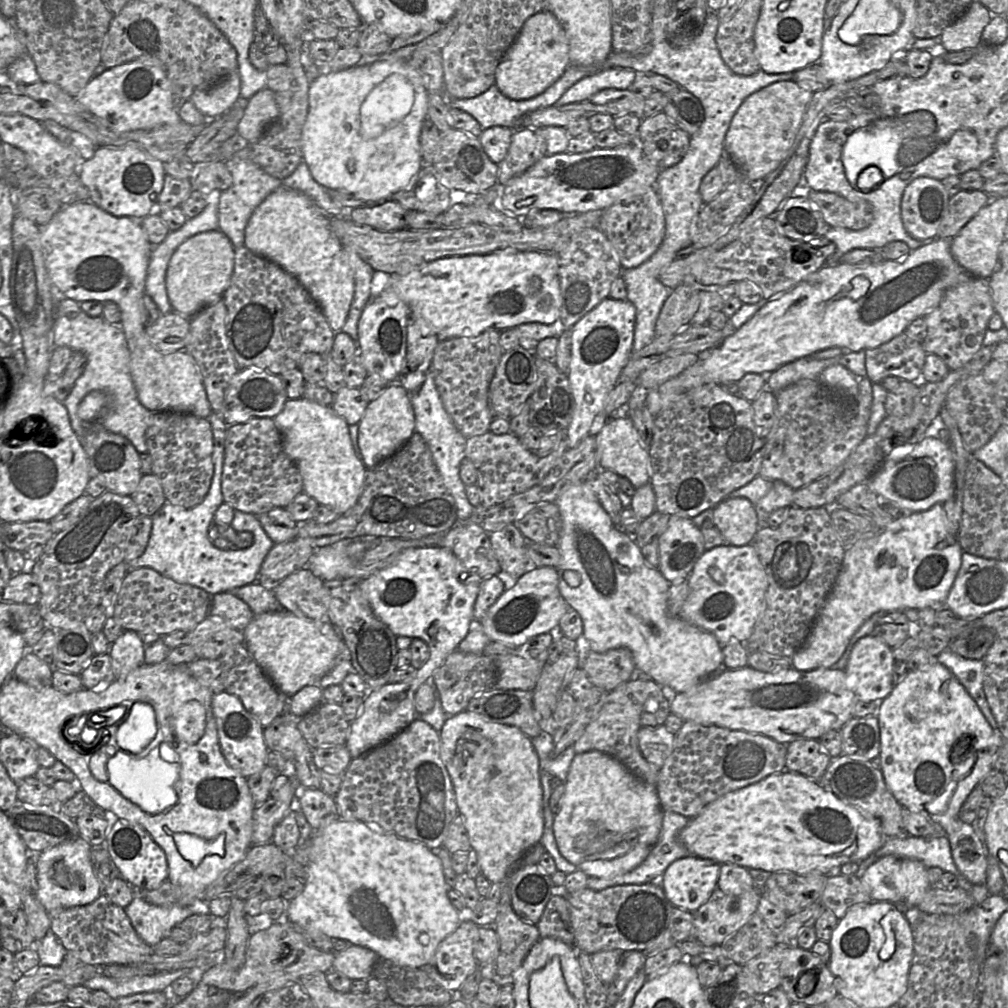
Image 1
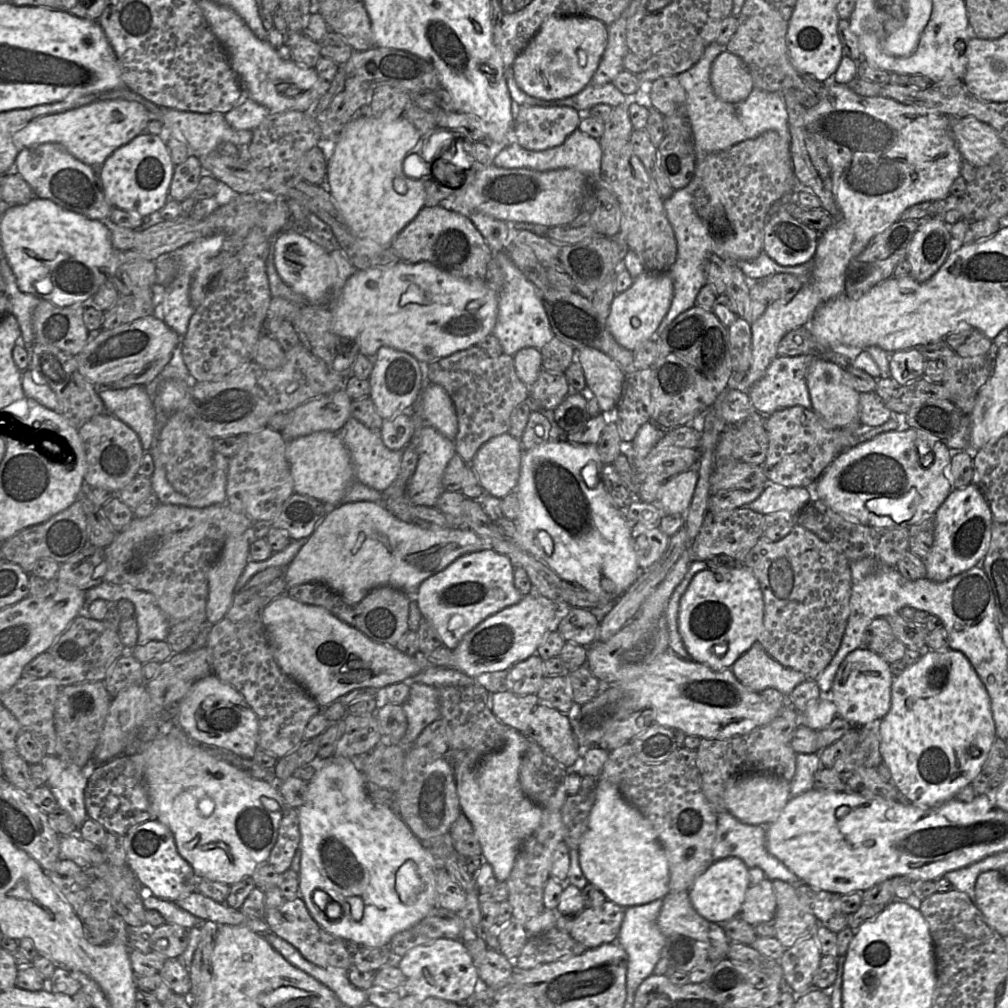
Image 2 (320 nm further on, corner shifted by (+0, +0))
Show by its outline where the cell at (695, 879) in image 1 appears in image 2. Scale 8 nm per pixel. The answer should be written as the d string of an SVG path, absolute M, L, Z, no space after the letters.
M726 857L713 862L688 890L693 908L700 916L714 923L724 923L738 916L745 893L750 887L748 870L746 864L738 857Z

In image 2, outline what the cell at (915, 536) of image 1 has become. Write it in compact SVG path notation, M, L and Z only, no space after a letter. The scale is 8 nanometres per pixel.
M975 484L964 489L953 489L937 510L935 519L934 544L923 560L926 579L944 582L980 565L989 548L994 522L990 507L980 489Z

